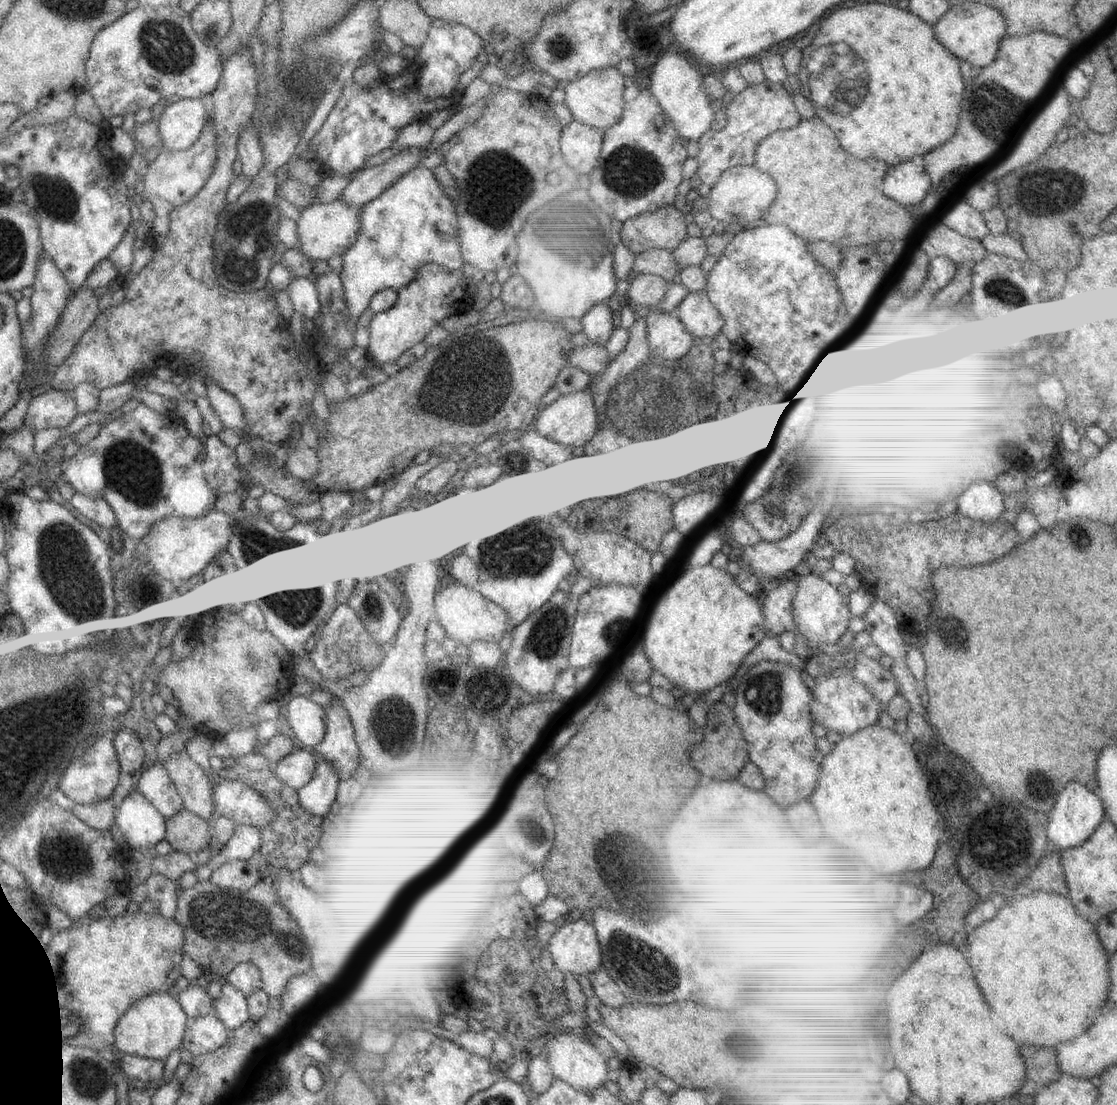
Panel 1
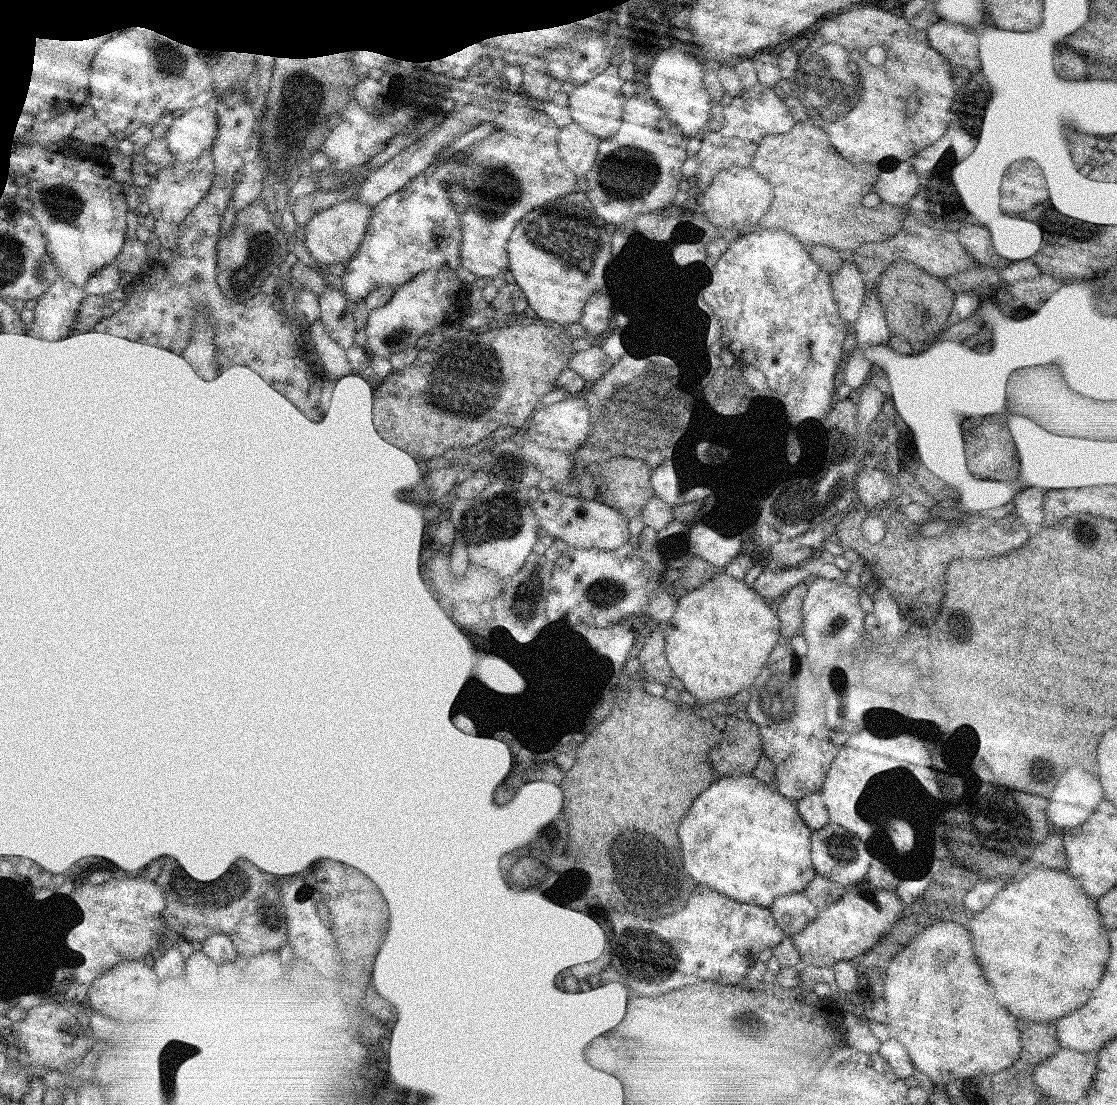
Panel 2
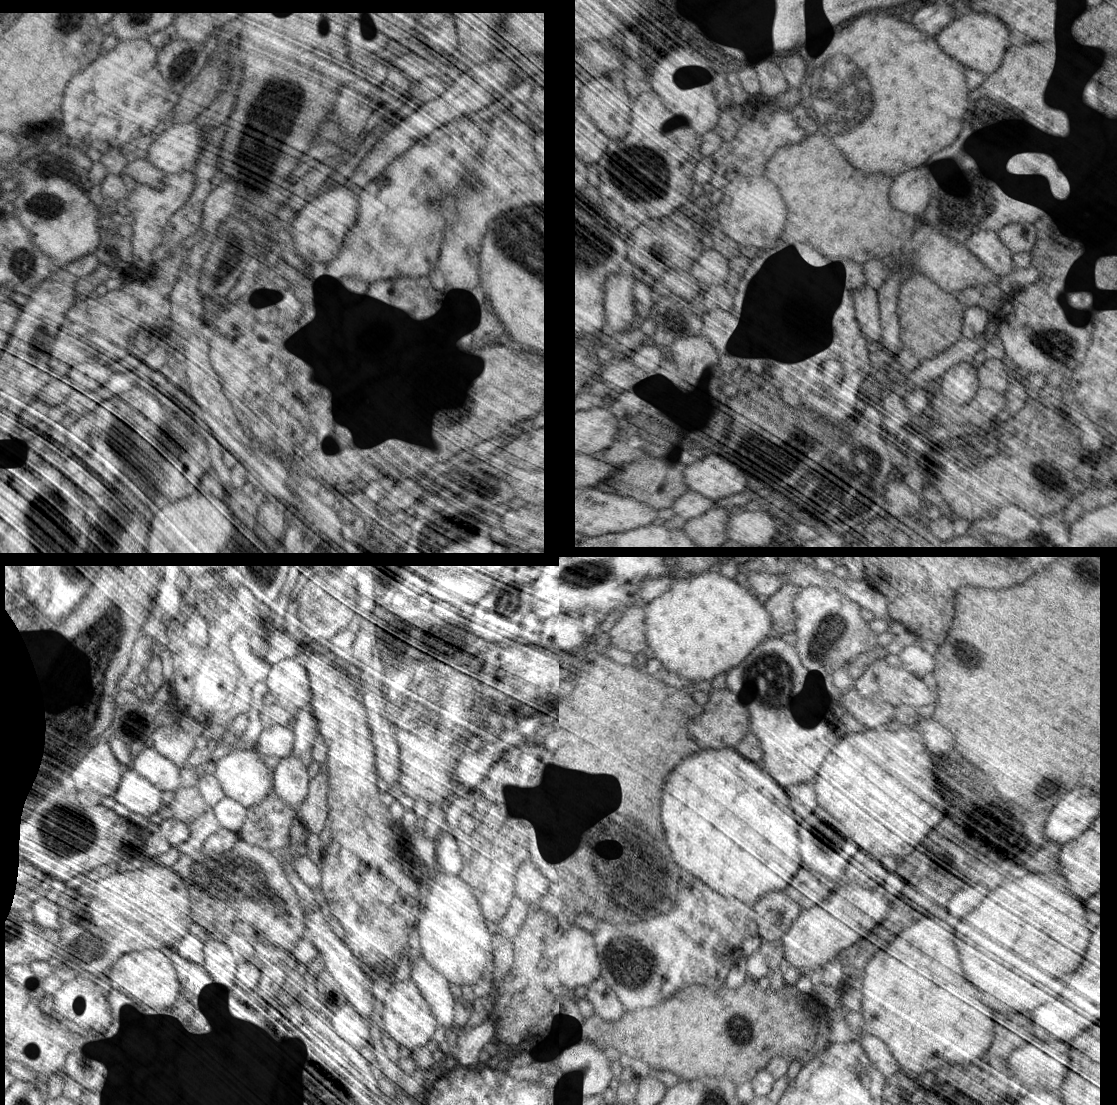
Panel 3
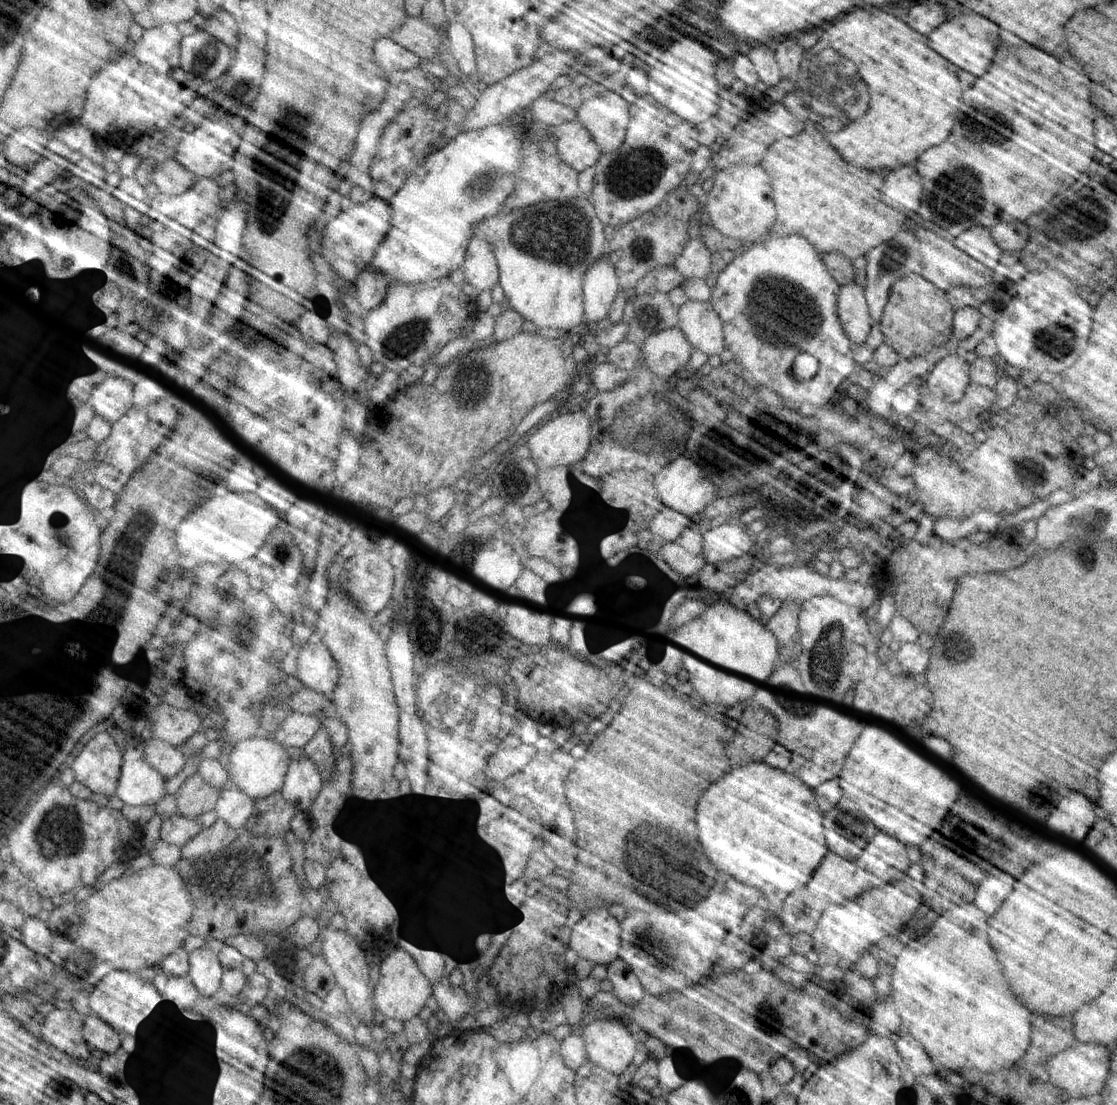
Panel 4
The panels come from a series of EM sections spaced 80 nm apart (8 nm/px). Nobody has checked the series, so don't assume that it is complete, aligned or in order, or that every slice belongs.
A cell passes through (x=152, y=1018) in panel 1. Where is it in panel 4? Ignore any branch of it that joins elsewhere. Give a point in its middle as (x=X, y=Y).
(x=132, y=1006)

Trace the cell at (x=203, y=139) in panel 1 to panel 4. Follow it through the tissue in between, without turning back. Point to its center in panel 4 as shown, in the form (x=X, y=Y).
(x=172, y=219)

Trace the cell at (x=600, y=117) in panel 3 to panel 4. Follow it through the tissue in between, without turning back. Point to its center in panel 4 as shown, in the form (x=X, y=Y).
(x=607, y=118)

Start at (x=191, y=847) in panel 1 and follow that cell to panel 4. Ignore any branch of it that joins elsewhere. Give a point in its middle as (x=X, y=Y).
(x=194, y=797)

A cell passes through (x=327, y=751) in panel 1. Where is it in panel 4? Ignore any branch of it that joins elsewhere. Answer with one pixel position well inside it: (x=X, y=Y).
(x=319, y=750)

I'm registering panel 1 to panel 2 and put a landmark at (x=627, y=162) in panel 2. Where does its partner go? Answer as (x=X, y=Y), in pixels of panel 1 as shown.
(x=632, y=158)

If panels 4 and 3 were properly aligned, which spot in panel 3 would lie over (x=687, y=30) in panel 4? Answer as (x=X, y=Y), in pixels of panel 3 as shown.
(x=690, y=35)

